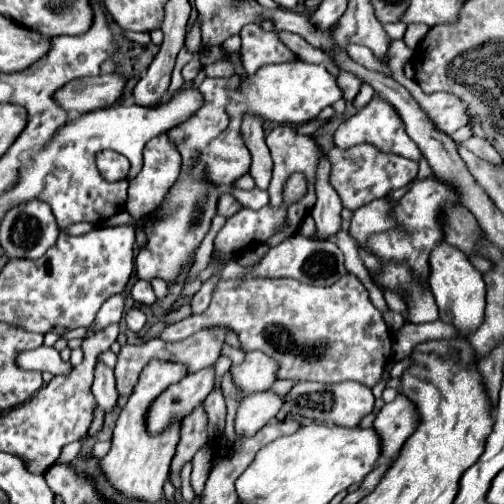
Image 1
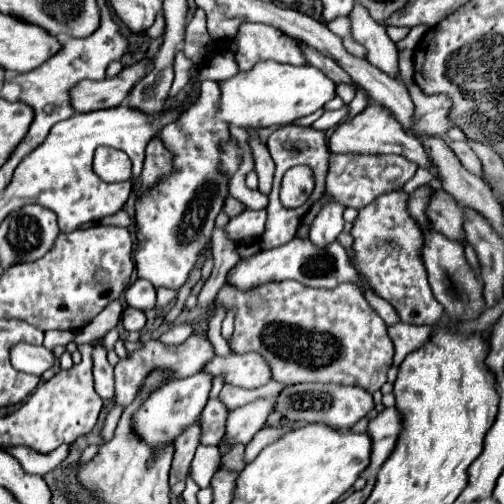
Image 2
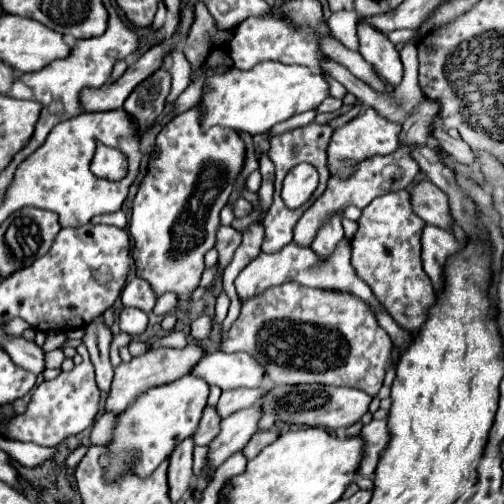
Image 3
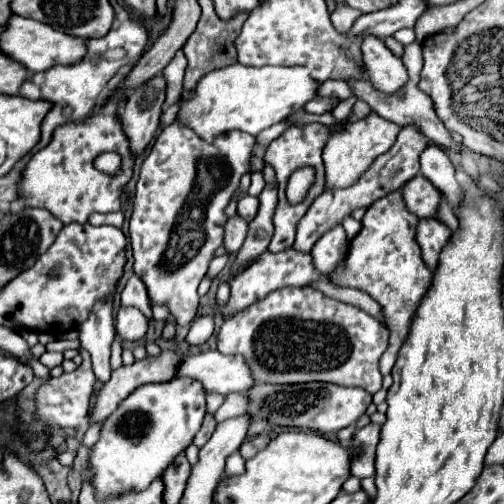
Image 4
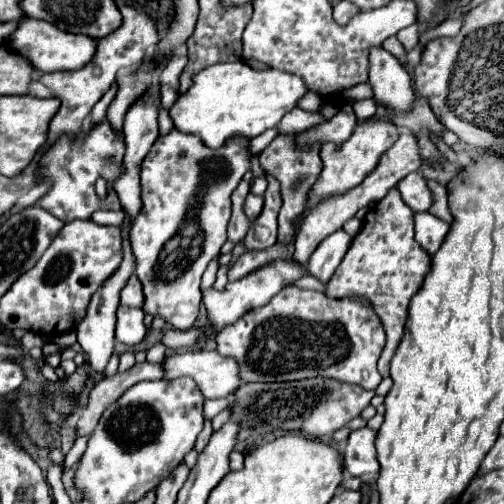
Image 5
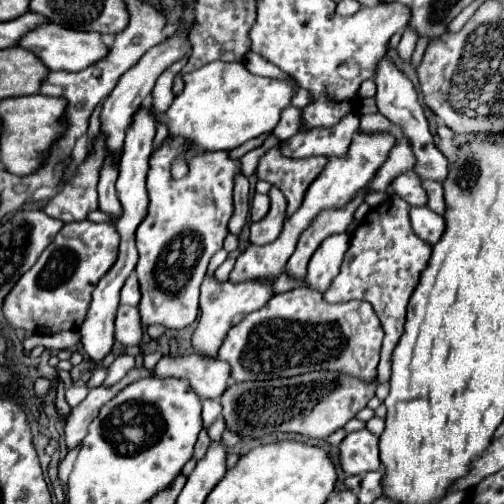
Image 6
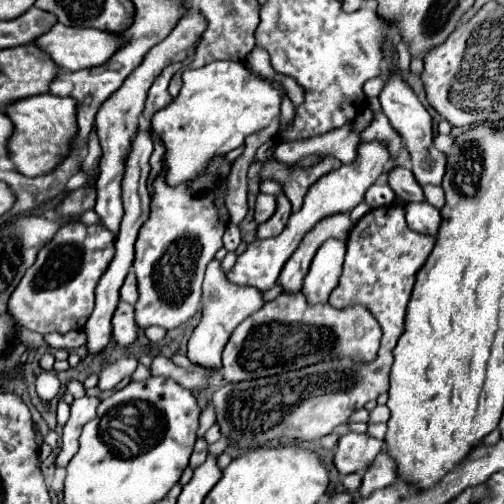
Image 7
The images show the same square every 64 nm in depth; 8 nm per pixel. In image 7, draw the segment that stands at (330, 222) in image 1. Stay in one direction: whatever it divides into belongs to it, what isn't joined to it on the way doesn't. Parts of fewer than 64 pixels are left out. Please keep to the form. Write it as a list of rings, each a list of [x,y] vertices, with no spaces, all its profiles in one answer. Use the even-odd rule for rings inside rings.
[[[326,240],[318,248],[302,288],[310,304],[328,300],[330,292],[334,290],[342,274],[344,254],[346,254],[346,240]]]

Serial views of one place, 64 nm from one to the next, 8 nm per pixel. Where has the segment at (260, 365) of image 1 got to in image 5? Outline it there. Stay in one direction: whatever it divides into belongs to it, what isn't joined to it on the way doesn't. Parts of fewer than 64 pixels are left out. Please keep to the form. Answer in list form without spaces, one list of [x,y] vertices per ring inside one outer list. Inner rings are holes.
[[[216,350],[168,356],[164,360],[164,372],[166,378],[194,378],[204,398],[226,398],[244,382],[240,380],[240,368],[236,368],[236,360],[220,356]]]

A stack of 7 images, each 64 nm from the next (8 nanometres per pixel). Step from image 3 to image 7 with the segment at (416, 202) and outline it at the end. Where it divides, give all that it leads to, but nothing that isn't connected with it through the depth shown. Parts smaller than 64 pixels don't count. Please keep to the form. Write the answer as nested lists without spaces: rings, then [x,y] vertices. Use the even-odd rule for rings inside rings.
[[[396,166],[388,172],[388,186],[402,202],[424,202],[424,192],[408,168]]]

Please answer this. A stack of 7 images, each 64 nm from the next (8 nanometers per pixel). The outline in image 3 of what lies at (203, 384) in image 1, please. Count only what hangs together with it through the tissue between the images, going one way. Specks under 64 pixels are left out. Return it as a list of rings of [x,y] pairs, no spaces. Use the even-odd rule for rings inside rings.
[[[184,376],[180,380],[174,380],[164,386],[150,388],[146,394],[136,398],[120,416],[114,428],[114,436],[110,440],[110,458],[104,458],[104,466],[108,468],[108,476],[112,474],[120,476],[128,468],[130,458],[138,458],[134,472],[142,478],[152,474],[162,460],[166,460],[174,446],[184,440],[186,436],[194,434],[202,416],[202,410],[208,400],[210,386],[206,380],[200,380],[198,376]]]

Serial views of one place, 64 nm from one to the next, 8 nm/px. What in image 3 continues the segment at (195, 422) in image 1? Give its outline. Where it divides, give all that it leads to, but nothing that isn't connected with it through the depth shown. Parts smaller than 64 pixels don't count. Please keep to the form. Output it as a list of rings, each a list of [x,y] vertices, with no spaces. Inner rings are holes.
[[[194,436],[184,438],[170,456],[170,468],[168,468],[168,486],[170,486],[170,498],[172,502],[178,502],[188,490],[192,482],[192,452],[194,452]]]

